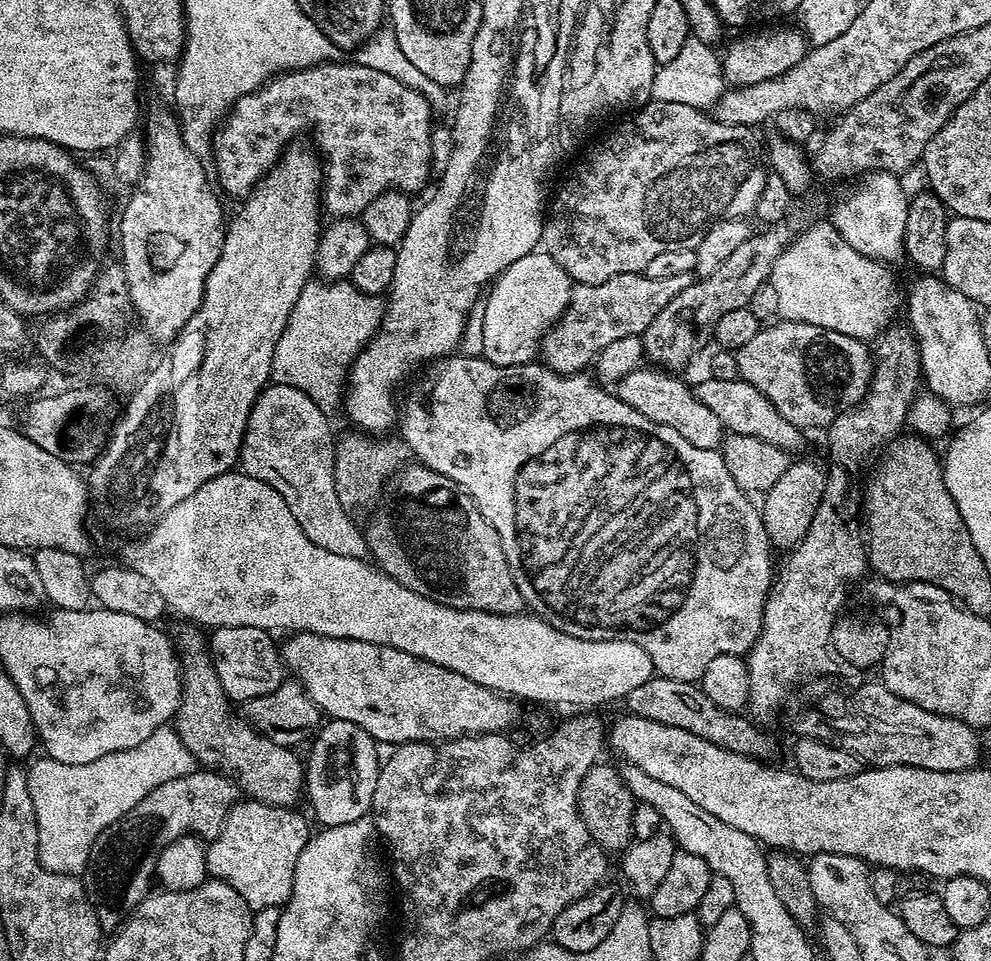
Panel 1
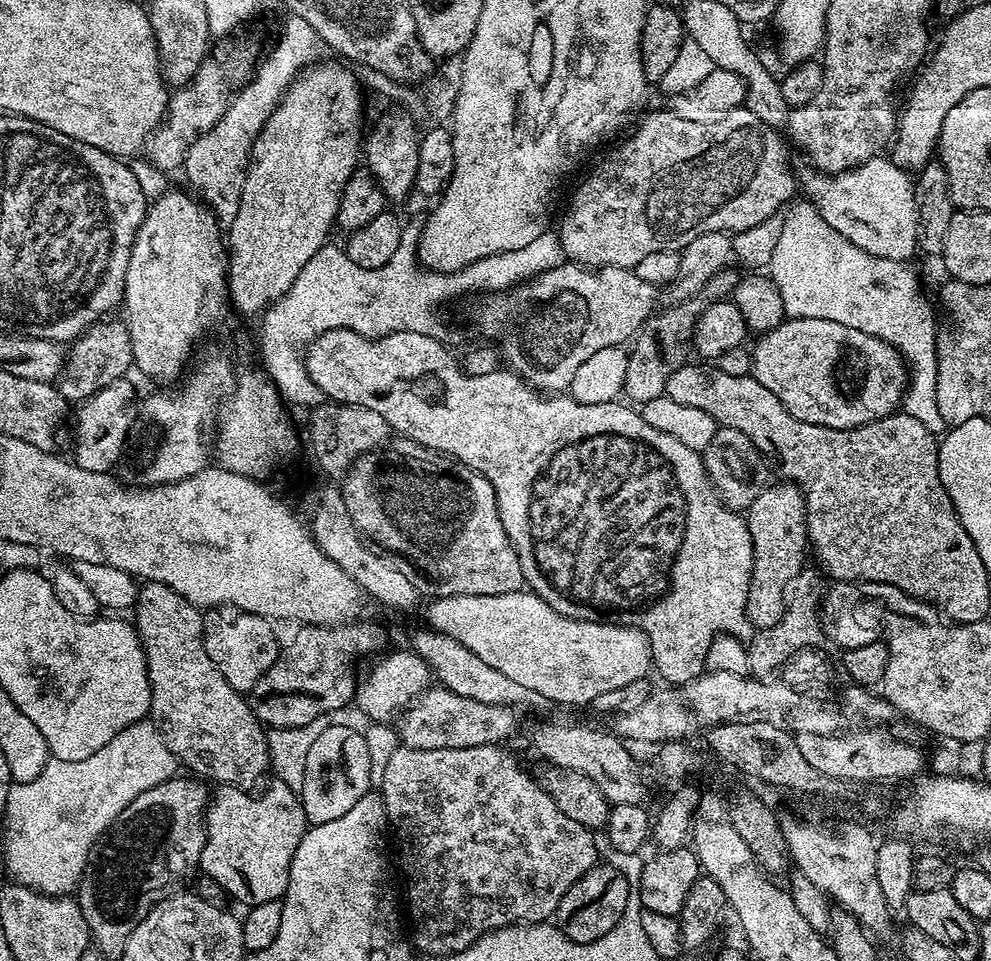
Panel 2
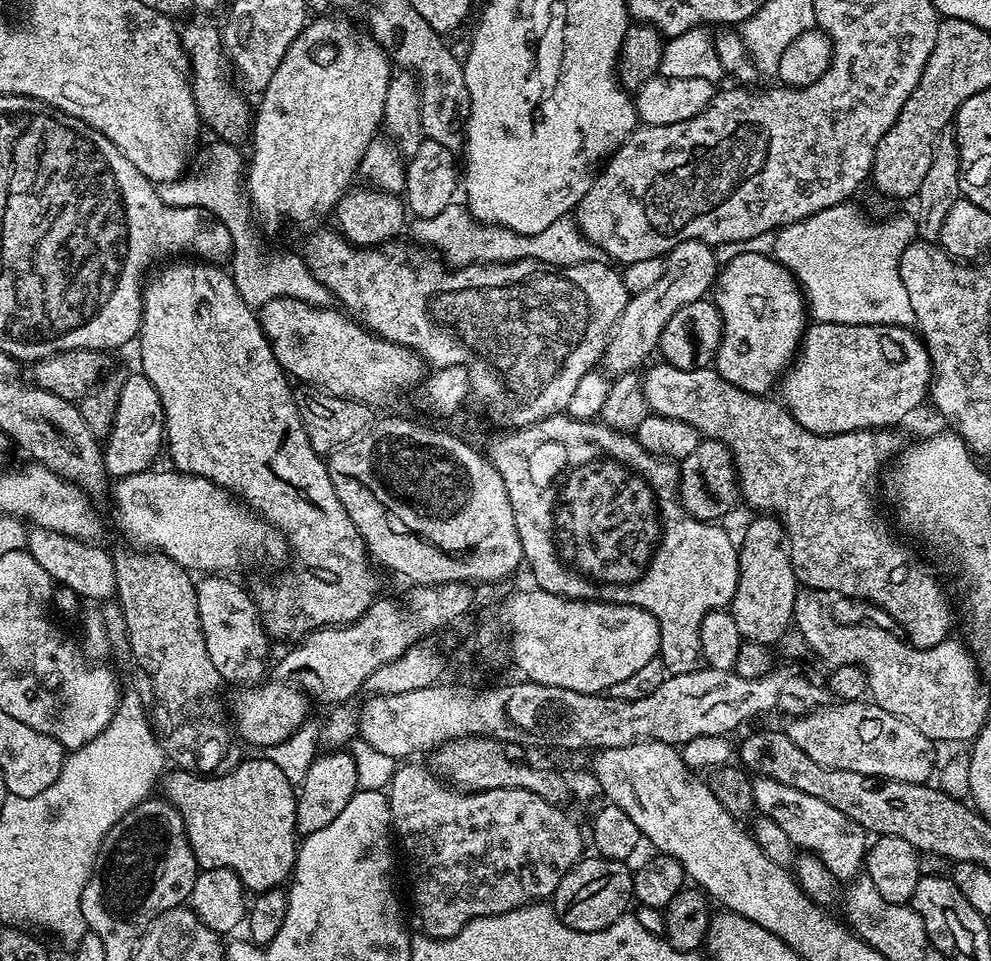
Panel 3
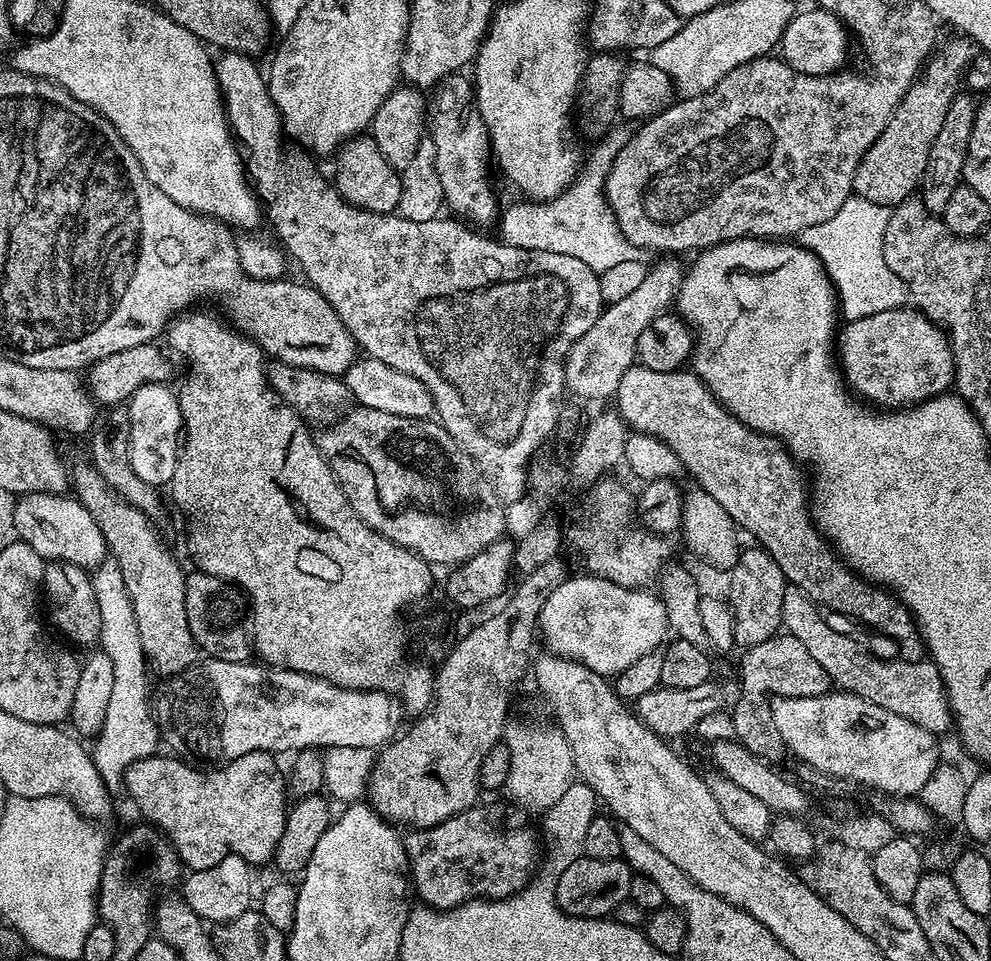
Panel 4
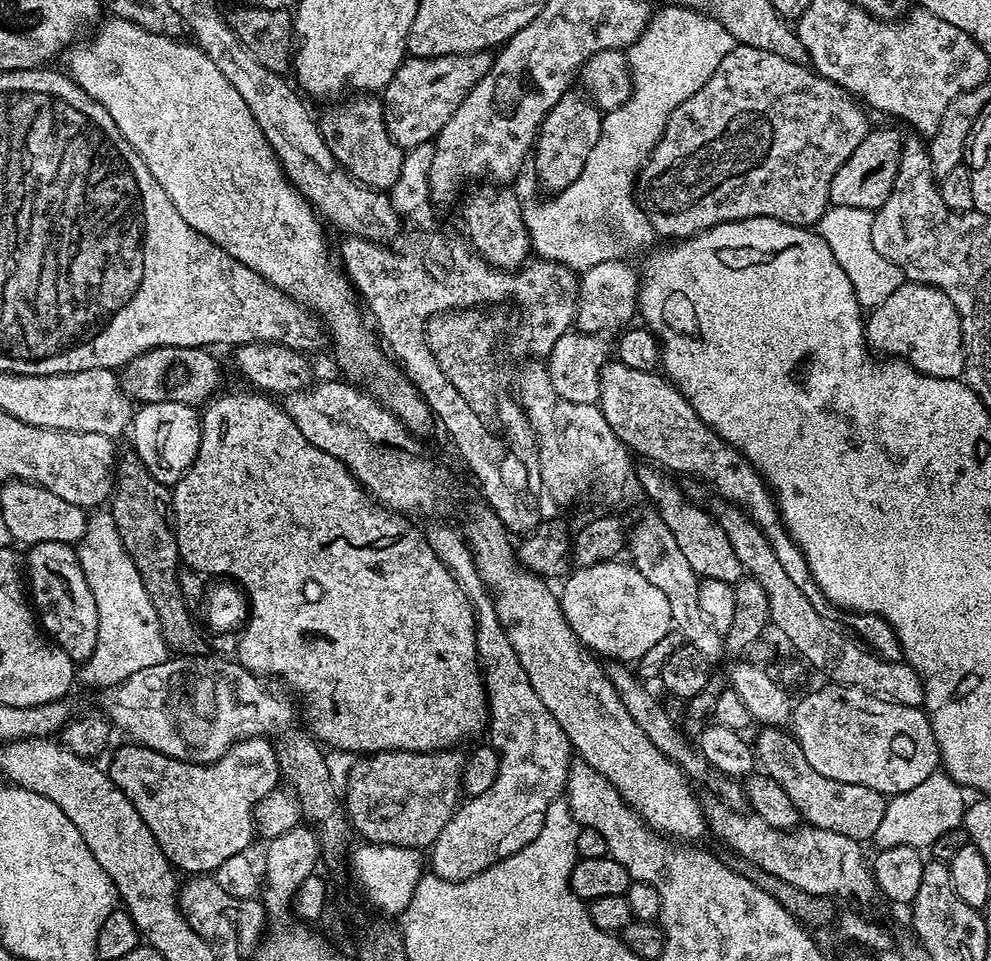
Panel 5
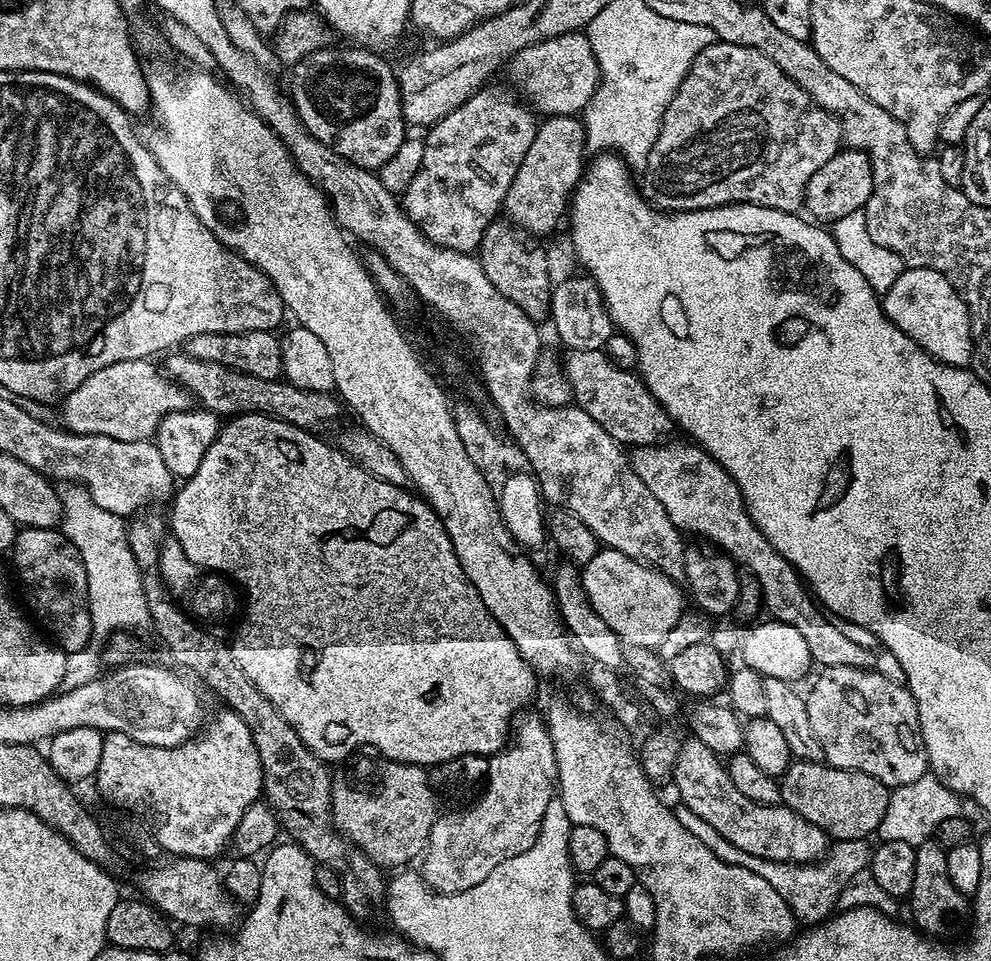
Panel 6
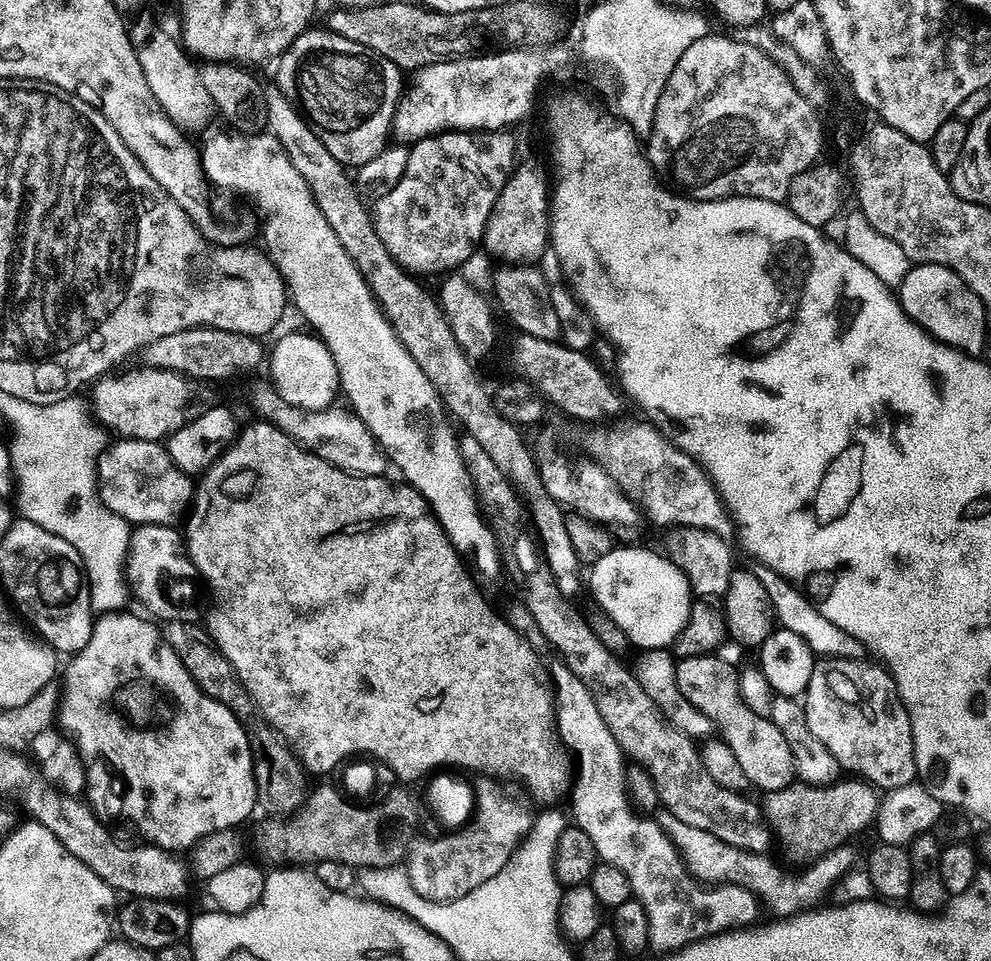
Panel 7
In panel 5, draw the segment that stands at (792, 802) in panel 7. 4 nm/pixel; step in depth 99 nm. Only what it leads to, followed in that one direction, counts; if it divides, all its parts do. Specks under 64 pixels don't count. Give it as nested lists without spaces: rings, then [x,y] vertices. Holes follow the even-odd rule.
[[[761,727],[754,739],[754,751],[763,775],[774,778],[786,794],[790,794],[790,802],[798,806],[801,821],[813,828],[834,830],[834,834],[846,834],[846,838],[868,842],[873,839],[875,831],[881,825],[882,816],[886,812],[888,800],[878,790],[870,790],[870,786],[858,786],[850,782],[834,782],[834,778],[826,778],[826,774],[818,774],[810,762],[806,762],[806,754],[802,754],[802,746],[783,727]]]

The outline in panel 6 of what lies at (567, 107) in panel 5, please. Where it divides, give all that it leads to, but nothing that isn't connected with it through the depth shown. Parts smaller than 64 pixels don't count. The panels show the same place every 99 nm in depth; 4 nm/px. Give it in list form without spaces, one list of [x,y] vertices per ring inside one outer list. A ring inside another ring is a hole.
[[[576,116],[547,117],[537,127],[522,166],[516,168],[514,182],[504,199],[503,215],[529,237],[554,231],[556,223],[563,216],[565,219],[570,197],[586,171],[584,152],[584,125]]]

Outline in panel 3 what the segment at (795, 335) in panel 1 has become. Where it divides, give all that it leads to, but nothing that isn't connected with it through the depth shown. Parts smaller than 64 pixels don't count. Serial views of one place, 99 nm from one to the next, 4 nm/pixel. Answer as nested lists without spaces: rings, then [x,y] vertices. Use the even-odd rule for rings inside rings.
[[[812,322],[807,325],[799,349],[782,377],[782,400],[800,425],[819,436],[857,432],[863,428],[892,428],[899,420],[906,419],[923,400],[929,399],[933,375],[928,345],[911,327]]]

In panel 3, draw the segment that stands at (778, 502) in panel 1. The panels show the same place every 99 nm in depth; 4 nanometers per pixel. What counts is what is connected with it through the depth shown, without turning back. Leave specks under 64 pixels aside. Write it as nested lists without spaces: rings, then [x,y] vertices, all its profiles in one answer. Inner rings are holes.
[[[760,514],[754,518],[740,538],[738,584],[728,611],[743,641],[772,646],[793,623],[794,598],[800,584],[794,574],[784,525],[771,514]]]

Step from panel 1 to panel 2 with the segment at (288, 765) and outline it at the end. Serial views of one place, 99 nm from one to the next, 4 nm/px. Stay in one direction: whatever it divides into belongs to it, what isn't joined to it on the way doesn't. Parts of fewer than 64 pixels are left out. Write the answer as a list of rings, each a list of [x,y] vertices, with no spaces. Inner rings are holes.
[[[145,583],[139,589],[134,605],[134,627],[140,635],[144,647],[144,657],[148,663],[148,685],[152,687],[151,723],[160,731],[170,754],[174,754],[181,765],[189,768],[189,773],[230,788],[251,789],[269,771],[267,738],[265,725],[252,712],[249,701],[222,678],[222,670],[210,662],[204,645],[204,616],[201,609],[192,604],[182,594],[170,590],[165,584]]]

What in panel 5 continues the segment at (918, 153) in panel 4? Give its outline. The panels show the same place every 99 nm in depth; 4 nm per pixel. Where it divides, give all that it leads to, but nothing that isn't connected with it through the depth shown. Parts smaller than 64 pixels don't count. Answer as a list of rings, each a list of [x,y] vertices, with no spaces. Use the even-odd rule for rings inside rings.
[[[873,127],[868,136],[858,142],[854,154],[850,154],[850,158],[846,158],[842,166],[838,166],[834,182],[830,182],[829,201],[835,206],[854,206],[875,213],[892,193],[900,165],[901,147],[901,133],[896,133],[892,128]]]

